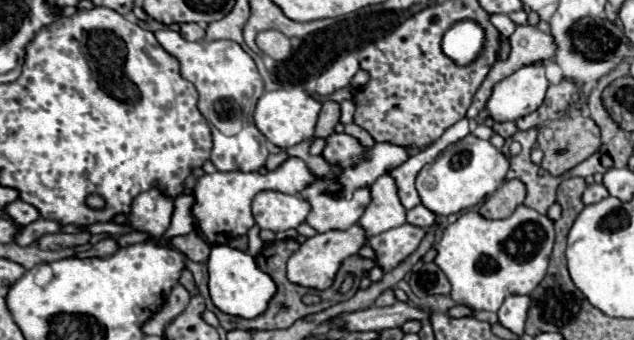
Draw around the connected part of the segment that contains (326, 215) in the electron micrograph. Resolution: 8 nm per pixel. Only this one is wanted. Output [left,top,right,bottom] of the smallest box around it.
[300,183,370,233]

